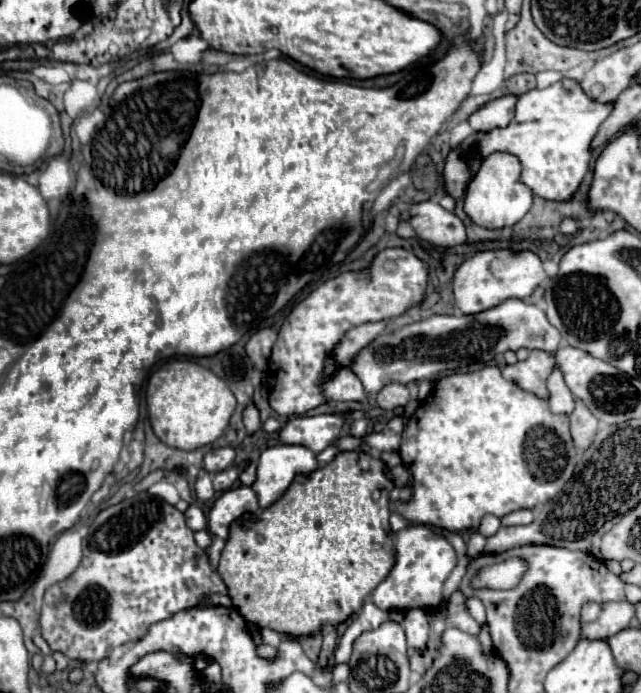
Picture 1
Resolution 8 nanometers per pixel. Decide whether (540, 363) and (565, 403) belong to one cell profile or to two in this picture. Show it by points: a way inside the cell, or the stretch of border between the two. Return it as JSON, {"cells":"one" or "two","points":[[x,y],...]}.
{"cells":"two","points":[[548,400],[550,399],[550,393],[547,389],[547,379],[550,377],[550,374],[557,367]]}

